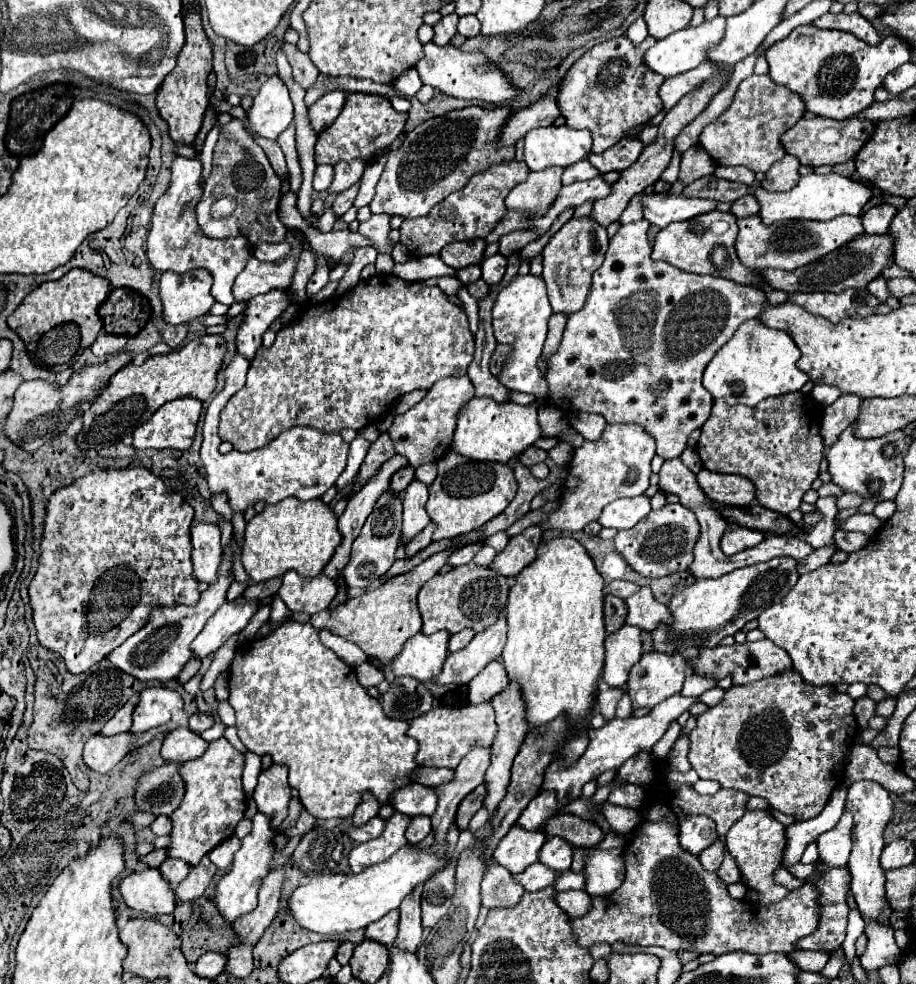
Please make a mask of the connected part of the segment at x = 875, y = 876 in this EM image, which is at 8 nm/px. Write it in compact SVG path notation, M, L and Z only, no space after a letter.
M859 780L849 786L847 794L847 804L845 810L853 814L853 852L849 858L849 872L851 872L851 892L855 896L855 902L863 914L863 918L873 918L877 920L883 902L885 902L885 870L879 862L881 850L885 846L883 842L883 830L887 828L889 820L893 818L895 806L893 800L889 798L889 792L873 782L873 780Z

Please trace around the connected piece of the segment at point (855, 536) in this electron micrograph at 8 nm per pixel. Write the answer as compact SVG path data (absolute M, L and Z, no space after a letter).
M845 530L835 532L835 544L843 552L855 552L855 550L863 548L867 542L869 542L869 536L861 534L861 532L845 532Z

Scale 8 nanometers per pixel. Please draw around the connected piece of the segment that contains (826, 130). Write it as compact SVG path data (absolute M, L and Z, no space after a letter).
M813 116L813 118L801 118L793 128L789 128L783 136L783 148L787 154L797 156L801 164L807 166L821 166L821 164L841 164L851 158L867 144L867 138L871 138L871 132L875 130L875 122L871 120L861 120L855 116L855 120L831 120L823 116Z

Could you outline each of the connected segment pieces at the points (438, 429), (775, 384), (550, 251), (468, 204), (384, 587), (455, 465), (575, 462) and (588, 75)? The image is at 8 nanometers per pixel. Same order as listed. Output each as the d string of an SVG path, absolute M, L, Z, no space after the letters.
M453 376L436 382L417 406L407 410L405 414L395 414L393 424L387 430L387 434L393 440L395 452L403 454L413 468L427 462L437 462L443 456L443 452L447 452L451 446L455 434L455 420L463 404L467 404L467 400L471 400L473 396L475 388L467 376Z
M757 320L743 322L733 338L715 354L715 358L707 364L703 374L703 386L711 392L715 400L725 400L727 404L745 404L757 406L761 400L789 394L801 390L801 386L809 380L809 376L797 370L795 362L799 360L799 348L787 336L787 332L779 332L767 328Z
M591 216L571 218L563 228L547 242L543 248L543 278L549 290L549 302L553 312L573 314L583 308L587 294L591 290L591 276L601 268L607 252L607 230L601 224L595 224Z
M503 162L491 166L487 172L481 172L473 176L465 188L457 190L455 194L449 194L447 200L439 202L427 216L419 216L415 220L403 220L399 232L401 232L401 244L409 248L413 256L429 256L439 254L443 246L457 242L457 240L475 240L485 238L499 220L503 220L503 212L507 212L503 200L515 188L515 184L521 184L529 176L529 168L525 162Z
M455 544L455 548L445 548L443 552L437 552L429 556L425 562L415 566L411 572L399 574L393 580L387 580L379 586L373 586L359 598L349 598L347 602L339 604L333 610L323 610L311 616L311 624L317 629L327 629L349 642L355 642L367 656L381 660L383 664L391 664L395 656L403 650L403 644L421 632L421 614L417 610L417 592L419 588L431 580L439 570L447 564L449 556L459 550L461 544Z
M449 452L437 462L437 466L439 474L435 482L429 486L429 500L427 500L427 514L437 524L433 540L455 538L479 528L493 516L501 514L517 492L513 470L507 464L475 462L471 458Z
M607 424L599 440L585 440L575 448L575 454L567 464L567 476L577 476L579 486L575 490L563 490L563 500L559 508L551 512L547 524L555 530L581 532L589 522L595 522L601 516L601 510L611 500L643 494L649 488L653 456L655 440L651 440L639 424Z
M627 36L599 42L587 50L563 78L557 96L559 110L565 116L567 126L591 132L595 154L617 144L629 128L649 122L661 112L663 102L659 100L659 88L665 80L663 76L655 76L655 72L643 64L643 52L647 52L655 42L653 36L647 36L639 46L631 44Z

